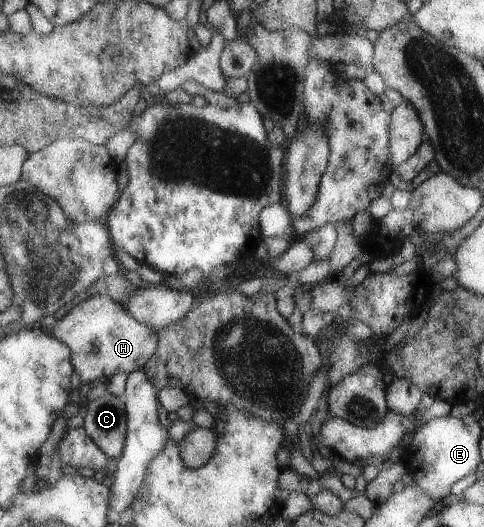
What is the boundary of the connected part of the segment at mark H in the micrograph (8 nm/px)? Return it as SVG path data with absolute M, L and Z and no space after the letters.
M103 295L89 297L75 305L57 321L52 334L70 346L72 362L83 379L82 384L143 369L153 358L160 341L156 329L135 318L119 301Z

